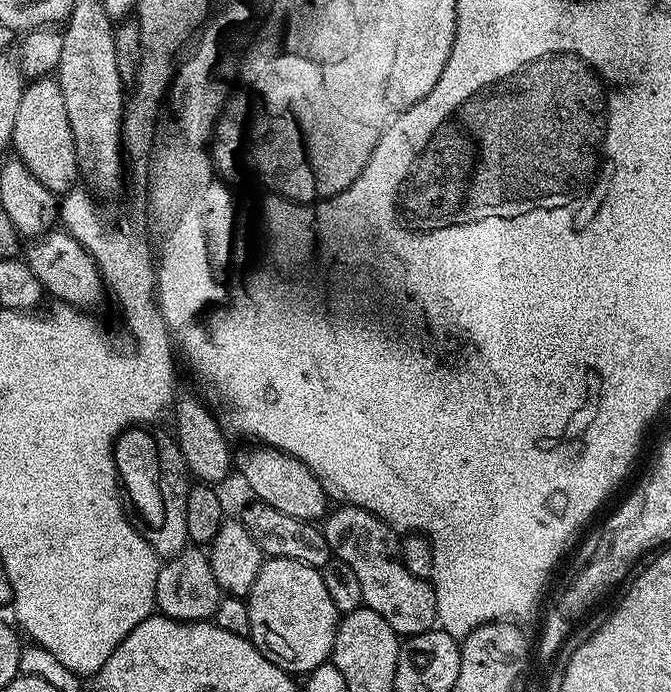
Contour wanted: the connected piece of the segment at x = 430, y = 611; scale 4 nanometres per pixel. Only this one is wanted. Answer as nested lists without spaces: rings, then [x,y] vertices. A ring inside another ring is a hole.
[[[353,504],[337,507],[327,513],[322,524],[326,542],[333,557],[354,569],[362,585],[364,607],[382,614],[396,635],[407,638],[433,631],[436,619],[436,591],[428,580],[418,578],[406,570],[400,557],[400,541],[396,529],[385,520],[356,508]]]

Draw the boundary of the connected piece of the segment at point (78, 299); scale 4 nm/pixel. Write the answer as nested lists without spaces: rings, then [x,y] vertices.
[[[53,230],[29,244],[32,245],[28,248],[26,259],[30,270],[34,270],[38,282],[42,282],[45,293],[53,301],[88,310],[91,304],[106,296],[104,277],[100,274],[96,259],[67,230]]]

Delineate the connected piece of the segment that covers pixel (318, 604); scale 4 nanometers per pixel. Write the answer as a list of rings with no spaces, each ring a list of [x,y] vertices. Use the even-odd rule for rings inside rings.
[[[294,558],[265,559],[254,580],[254,586],[248,591],[248,609],[250,610],[250,639],[263,656],[270,658],[281,670],[289,674],[307,674],[331,657],[338,613],[326,590],[324,573],[321,569],[311,568],[309,564],[294,562]]]

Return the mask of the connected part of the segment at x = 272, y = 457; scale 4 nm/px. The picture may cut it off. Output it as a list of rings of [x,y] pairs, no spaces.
[[[271,446],[253,448],[256,448],[253,452],[244,452],[241,456],[239,453],[238,472],[250,482],[255,499],[274,506],[274,510],[282,510],[282,514],[290,514],[290,518],[309,522],[319,521],[329,511],[328,493],[301,460]]]

